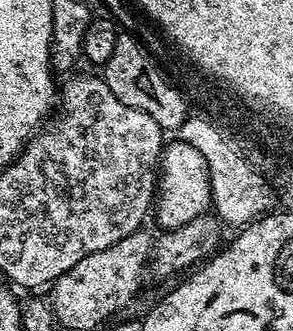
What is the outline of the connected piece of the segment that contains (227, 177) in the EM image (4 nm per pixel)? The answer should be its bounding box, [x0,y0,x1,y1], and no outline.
[175,116,270,228]

